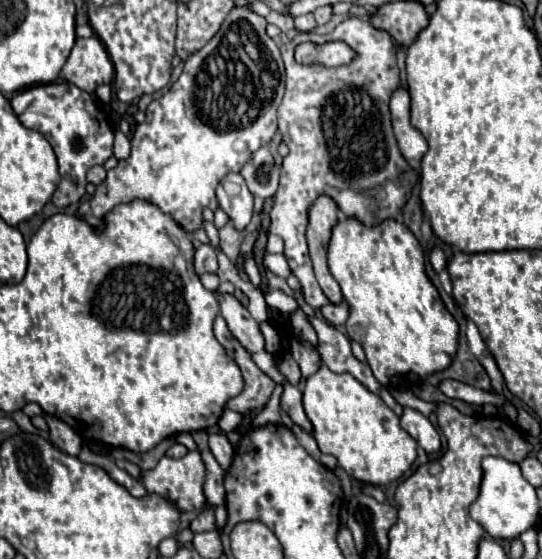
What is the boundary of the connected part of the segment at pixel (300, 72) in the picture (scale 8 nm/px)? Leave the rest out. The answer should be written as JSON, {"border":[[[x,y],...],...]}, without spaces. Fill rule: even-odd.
{"border":[[[346,18],[332,34],[320,36],[302,32],[292,42],[284,44],[280,52],[286,64],[286,94],[278,106],[278,130],[290,152],[284,158],[280,186],[270,210],[270,232],[284,238],[284,256],[292,274],[302,284],[304,300],[312,308],[322,308],[328,304],[328,298],[316,282],[306,244],[310,204],[322,194],[334,196],[332,190],[338,190],[338,196],[342,192],[378,190],[372,202],[372,212],[368,208],[364,210],[364,204],[362,208],[346,208],[350,210],[346,216],[358,218],[366,226],[374,226],[392,216],[392,206],[398,206],[400,216],[400,210],[418,180],[418,172],[412,170],[402,154],[398,156],[398,144],[392,132],[388,104],[394,90],[400,88],[400,76],[396,48],[388,32],[374,28],[368,20]],[[330,40],[340,40],[354,50],[354,60],[348,66],[326,68],[320,64],[298,64],[294,60],[294,48],[298,44],[326,44]]]}

